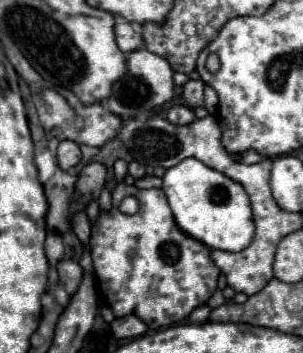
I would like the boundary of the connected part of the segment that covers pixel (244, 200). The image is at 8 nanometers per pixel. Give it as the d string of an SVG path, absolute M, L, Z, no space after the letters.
M185 158L177 166L169 168L163 176L163 192L173 210L177 226L191 238L207 244L213 250L241 252L249 246L255 224L251 216L249 196L241 184L207 168L197 158Z

